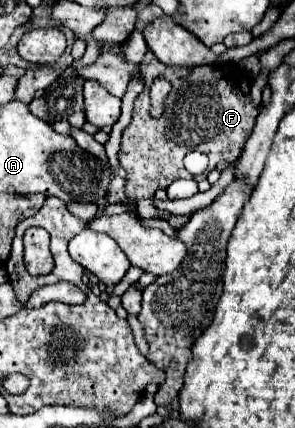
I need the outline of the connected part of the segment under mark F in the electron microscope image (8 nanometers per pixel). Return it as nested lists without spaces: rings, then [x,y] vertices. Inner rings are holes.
[[[146,51],[142,63],[140,63],[140,77],[144,79],[144,89],[134,101],[134,113],[130,125],[122,131],[122,143],[118,151],[120,167],[128,173],[128,183],[126,183],[126,195],[128,199],[144,199],[144,197],[154,197],[156,189],[166,189],[172,181],[176,179],[194,179],[202,181],[206,175],[216,167],[220,161],[236,161],[244,141],[250,137],[254,121],[262,109],[262,105],[254,105],[250,99],[250,85],[252,79],[242,67],[228,67],[228,65],[206,65],[206,67],[194,67],[194,69],[178,69],[178,67],[166,67],[156,59],[152,51]],[[162,75],[172,83],[172,91],[176,91],[168,103],[166,103],[166,113],[162,119],[152,119],[150,117],[150,85],[152,81]],[[188,151],[202,151],[210,157],[210,163],[202,175],[192,175],[184,169],[182,159]]]

